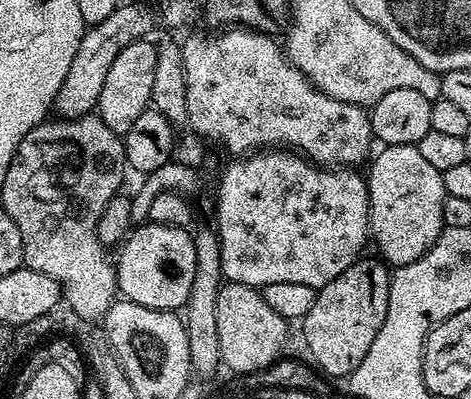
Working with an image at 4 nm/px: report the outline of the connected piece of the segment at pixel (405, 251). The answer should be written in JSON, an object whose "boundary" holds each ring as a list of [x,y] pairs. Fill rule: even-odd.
{"boundary":[[[388,144],[378,149],[370,161],[371,169],[365,172],[367,193],[369,194],[369,210],[371,211],[371,223],[369,236],[379,247],[378,255],[388,265],[398,266],[417,262],[421,254],[425,254],[437,242],[439,235],[443,233],[443,203],[447,197],[447,191],[443,185],[443,173],[438,172],[431,163],[422,156],[421,150],[414,144]]]}

